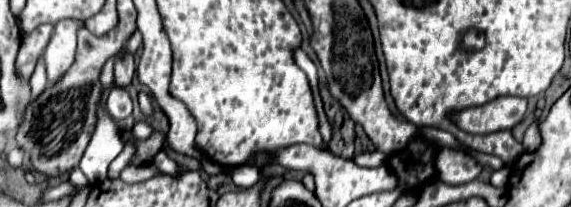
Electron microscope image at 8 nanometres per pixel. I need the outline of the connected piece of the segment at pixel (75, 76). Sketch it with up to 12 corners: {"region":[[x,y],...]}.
{"region":[[134,20],[78,32],[70,70],[30,100],[16,144],[50,178],[74,170],[96,128],[102,66]]}

